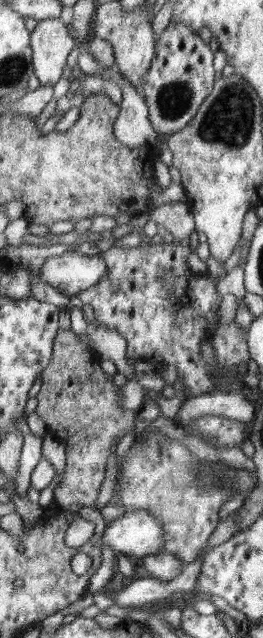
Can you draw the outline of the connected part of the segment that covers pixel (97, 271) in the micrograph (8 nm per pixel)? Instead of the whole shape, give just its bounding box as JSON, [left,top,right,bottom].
[39,252,109,296]

